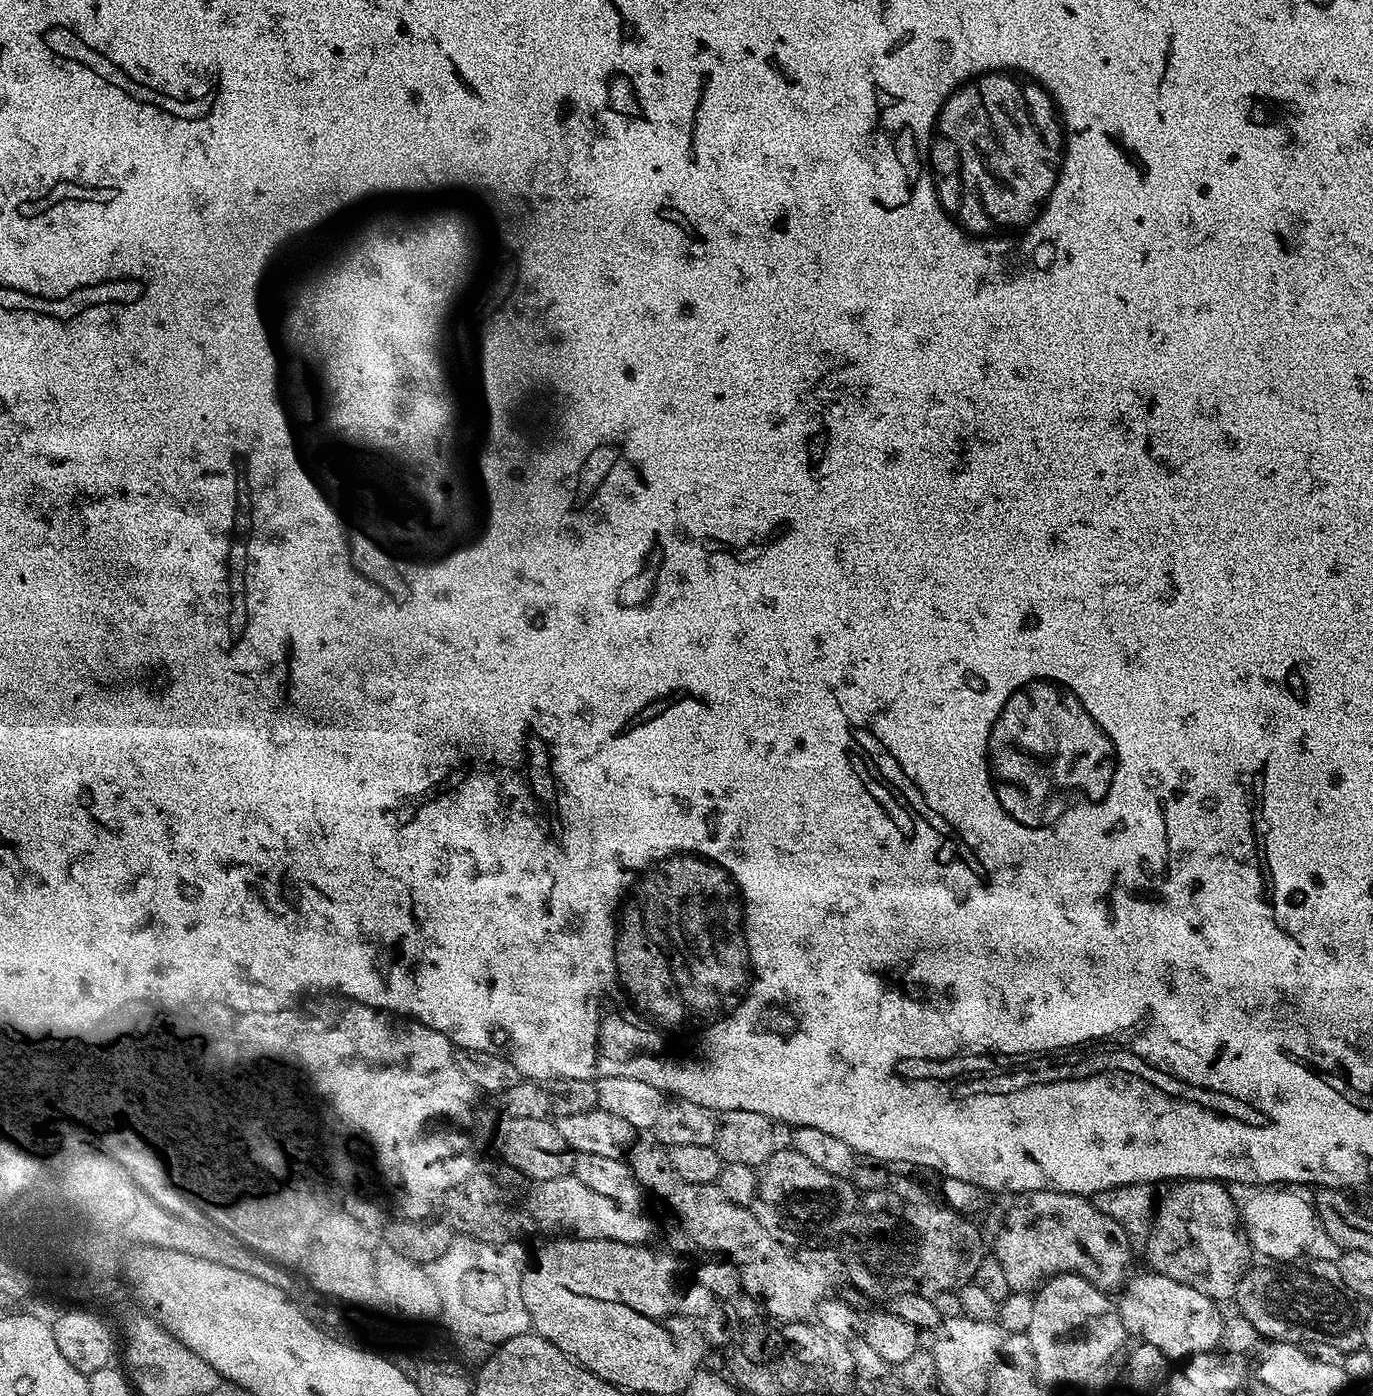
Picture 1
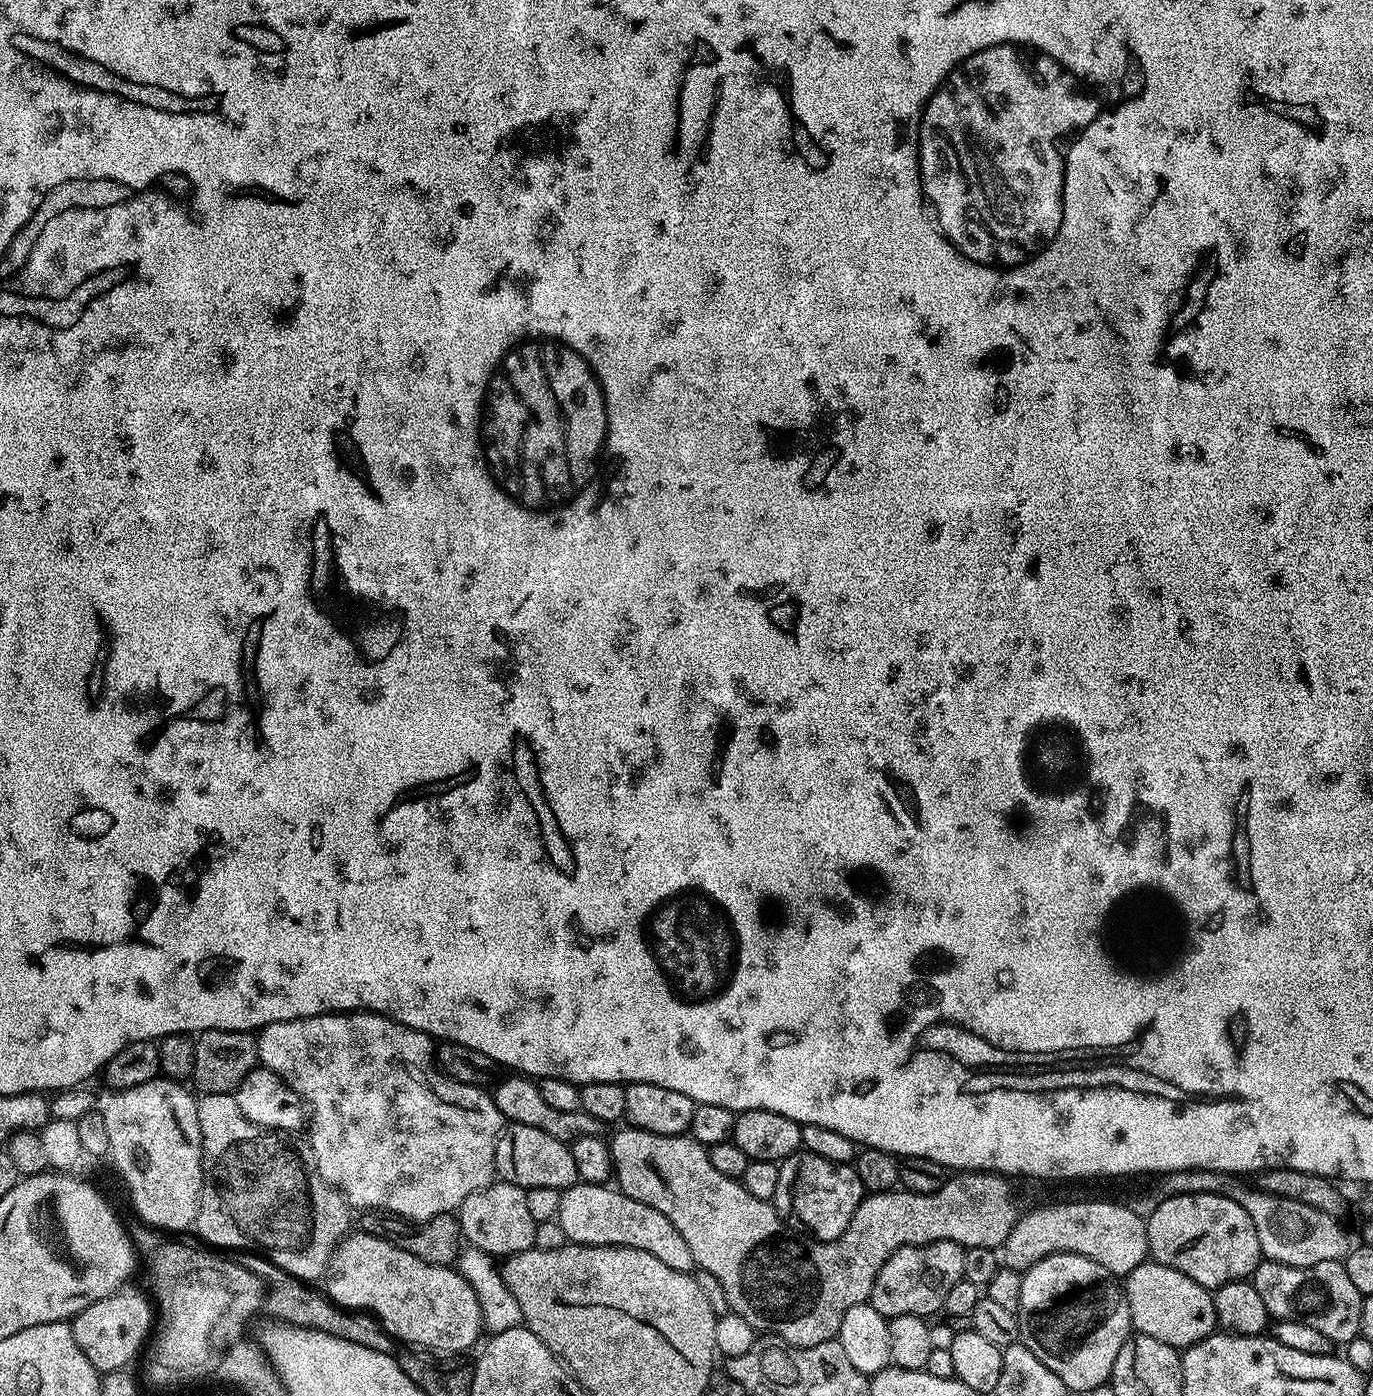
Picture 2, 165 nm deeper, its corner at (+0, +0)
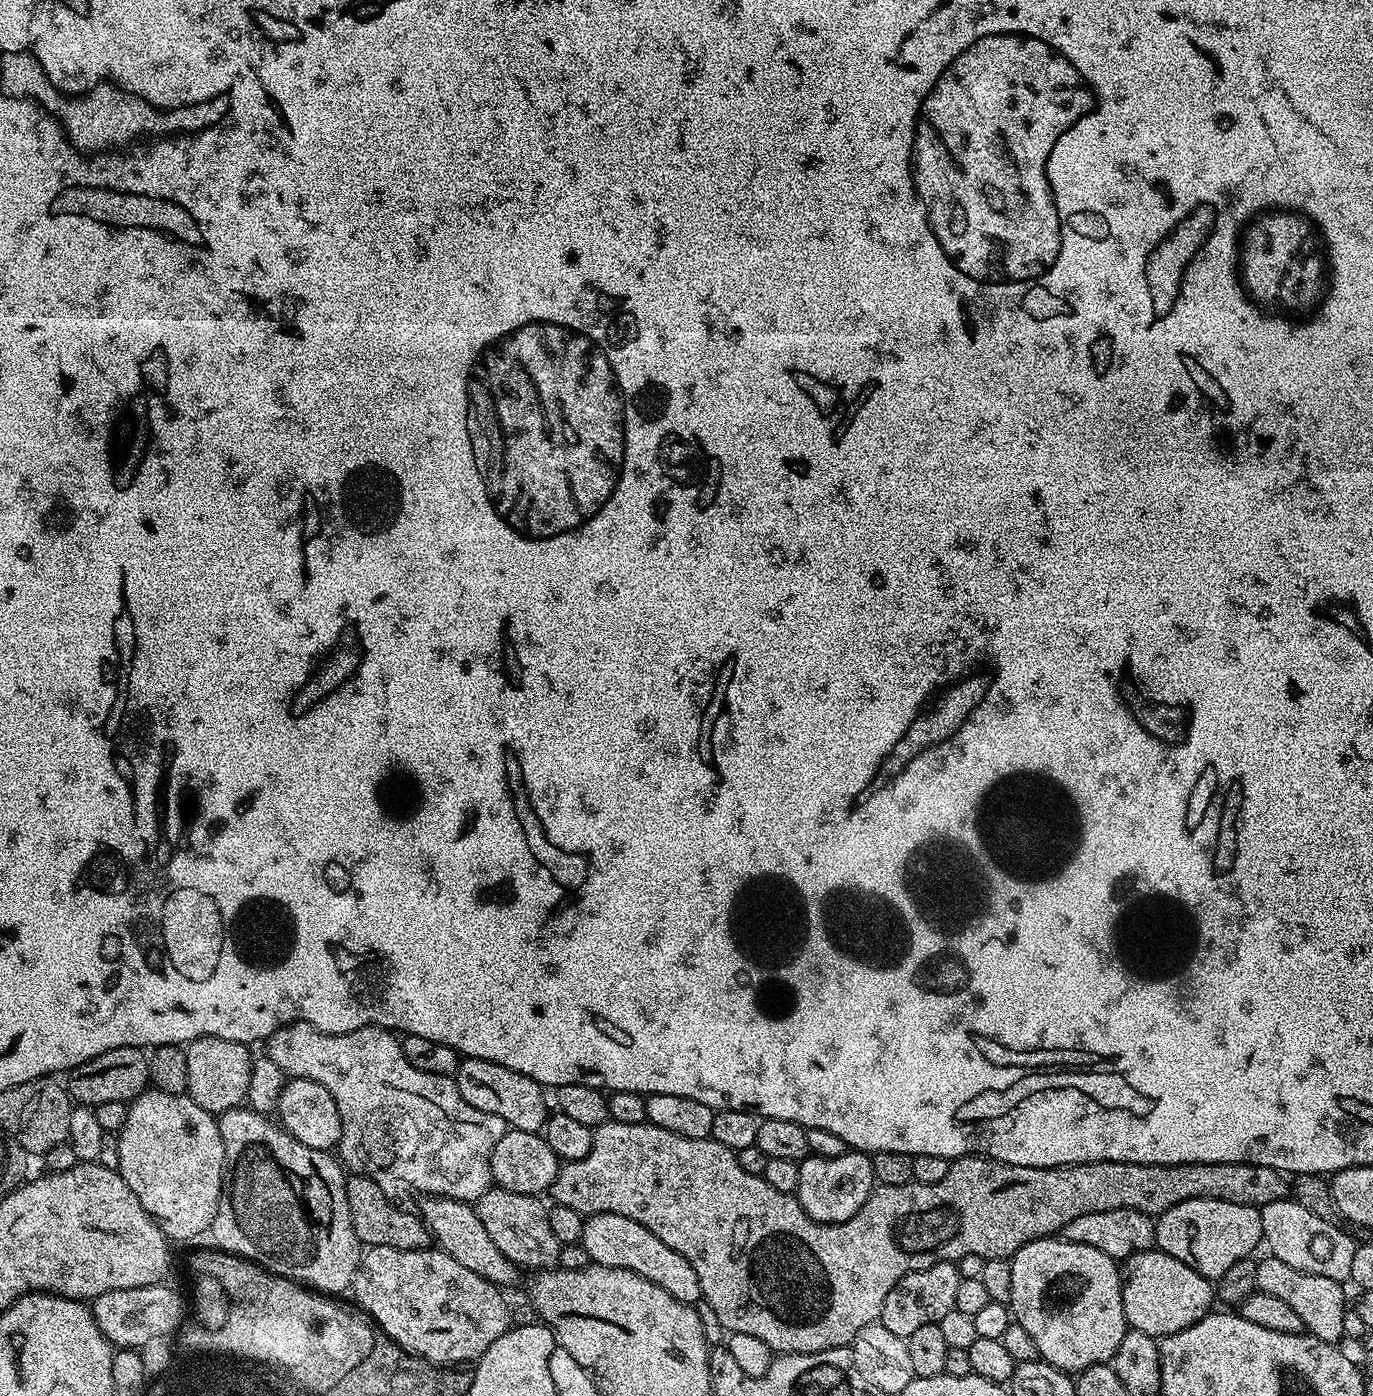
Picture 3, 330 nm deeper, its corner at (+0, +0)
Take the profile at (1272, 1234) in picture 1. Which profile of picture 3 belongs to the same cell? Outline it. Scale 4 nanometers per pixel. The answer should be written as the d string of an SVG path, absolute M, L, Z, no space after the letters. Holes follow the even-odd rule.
M1291 1198L1275 1200L1264 1205L1260 1209L1260 1217L1262 1218L1262 1240L1266 1248L1268 1244L1267 1251L1274 1258L1282 1258L1282 1262L1286 1262L1286 1266L1294 1266L1294 1270L1302 1270L1306 1274L1322 1274L1322 1278L1334 1278L1341 1282L1347 1281L1351 1277L1357 1241L1351 1240L1339 1228L1339 1223L1326 1218L1318 1218L1318 1214L1310 1214L1310 1210L1306 1210L1306 1206L1302 1206Z

